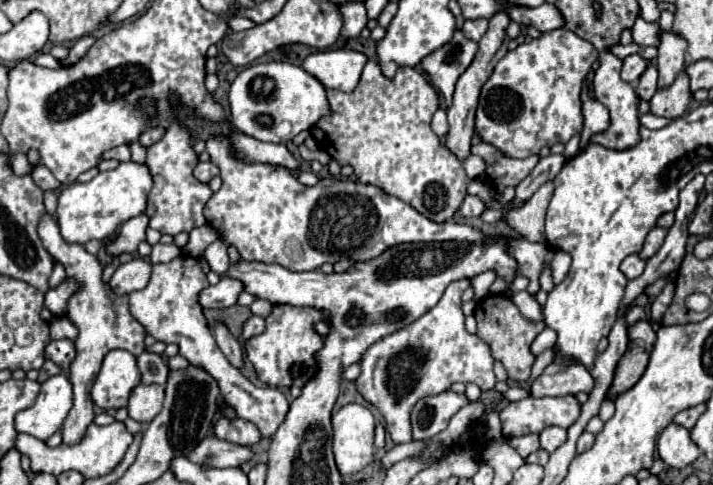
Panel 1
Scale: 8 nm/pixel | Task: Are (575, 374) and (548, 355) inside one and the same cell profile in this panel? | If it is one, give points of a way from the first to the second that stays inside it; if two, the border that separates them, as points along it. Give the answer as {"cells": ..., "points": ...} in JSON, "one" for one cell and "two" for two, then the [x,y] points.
{"cells":"two","points":[[529,388],[533,381],[556,360]]}

